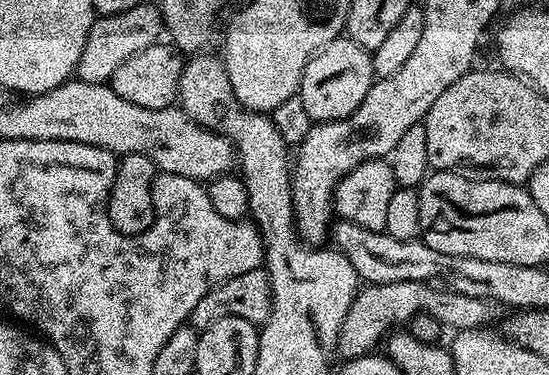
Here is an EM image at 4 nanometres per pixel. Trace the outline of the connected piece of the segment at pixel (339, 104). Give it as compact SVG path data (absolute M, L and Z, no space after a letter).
M341 35L326 43L326 47L319 49L306 63L300 80L298 102L309 122L346 119L356 110L358 103L366 99L366 91L370 91L373 80L371 52L354 43L351 37Z

